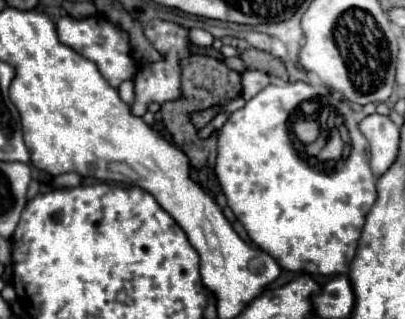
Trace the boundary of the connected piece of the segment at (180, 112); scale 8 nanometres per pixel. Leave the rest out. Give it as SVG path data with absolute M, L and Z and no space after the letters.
M191 55L189 59L181 61L183 73L181 73L181 97L177 101L167 101L161 105L161 117L163 123L167 127L167 131L171 133L173 141L177 147L181 147L189 159L191 165L197 169L201 183L205 189L209 189L211 193L219 193L221 187L217 183L215 177L215 157L217 157L217 131L213 131L207 139L201 139L191 115L205 111L209 107L217 107L217 105L227 105L231 99L241 95L241 75L237 71L231 71L223 61L217 61L213 57L205 57L205 55Z

